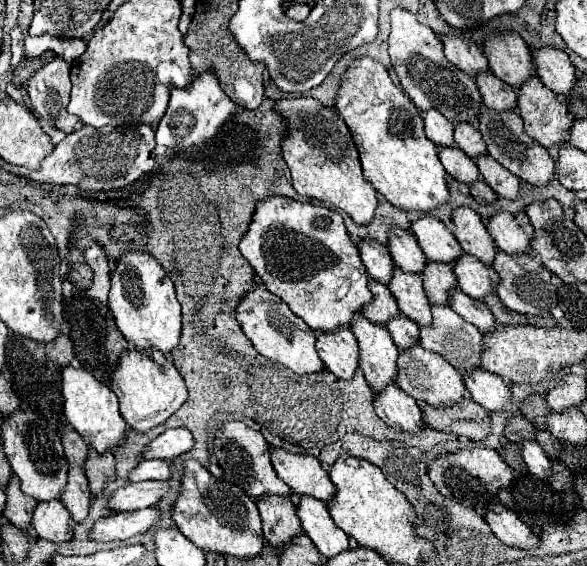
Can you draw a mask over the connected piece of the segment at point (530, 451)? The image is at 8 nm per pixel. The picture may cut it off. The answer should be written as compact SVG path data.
M533 440L521 442L521 456L531 474L535 474L539 478L547 478L551 474L551 462L537 442L533 442Z

